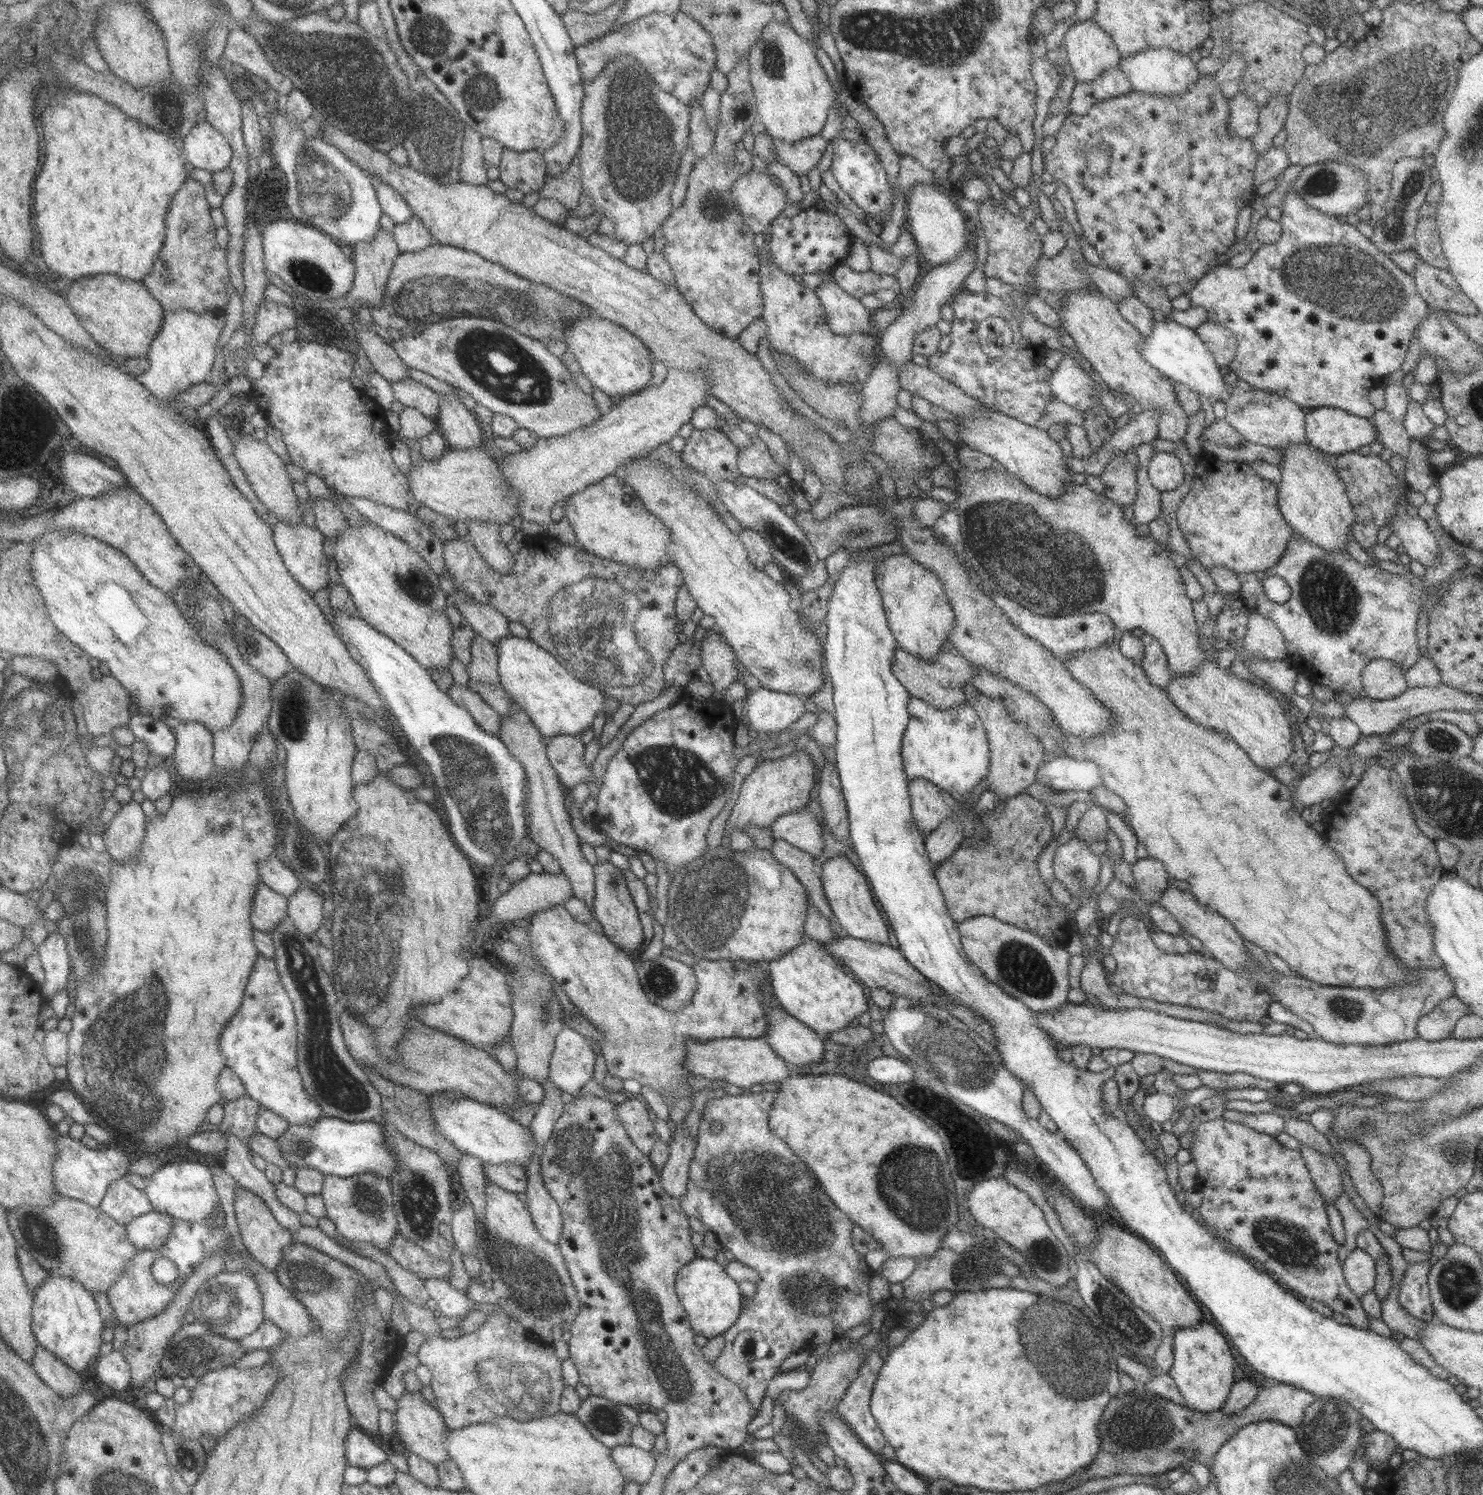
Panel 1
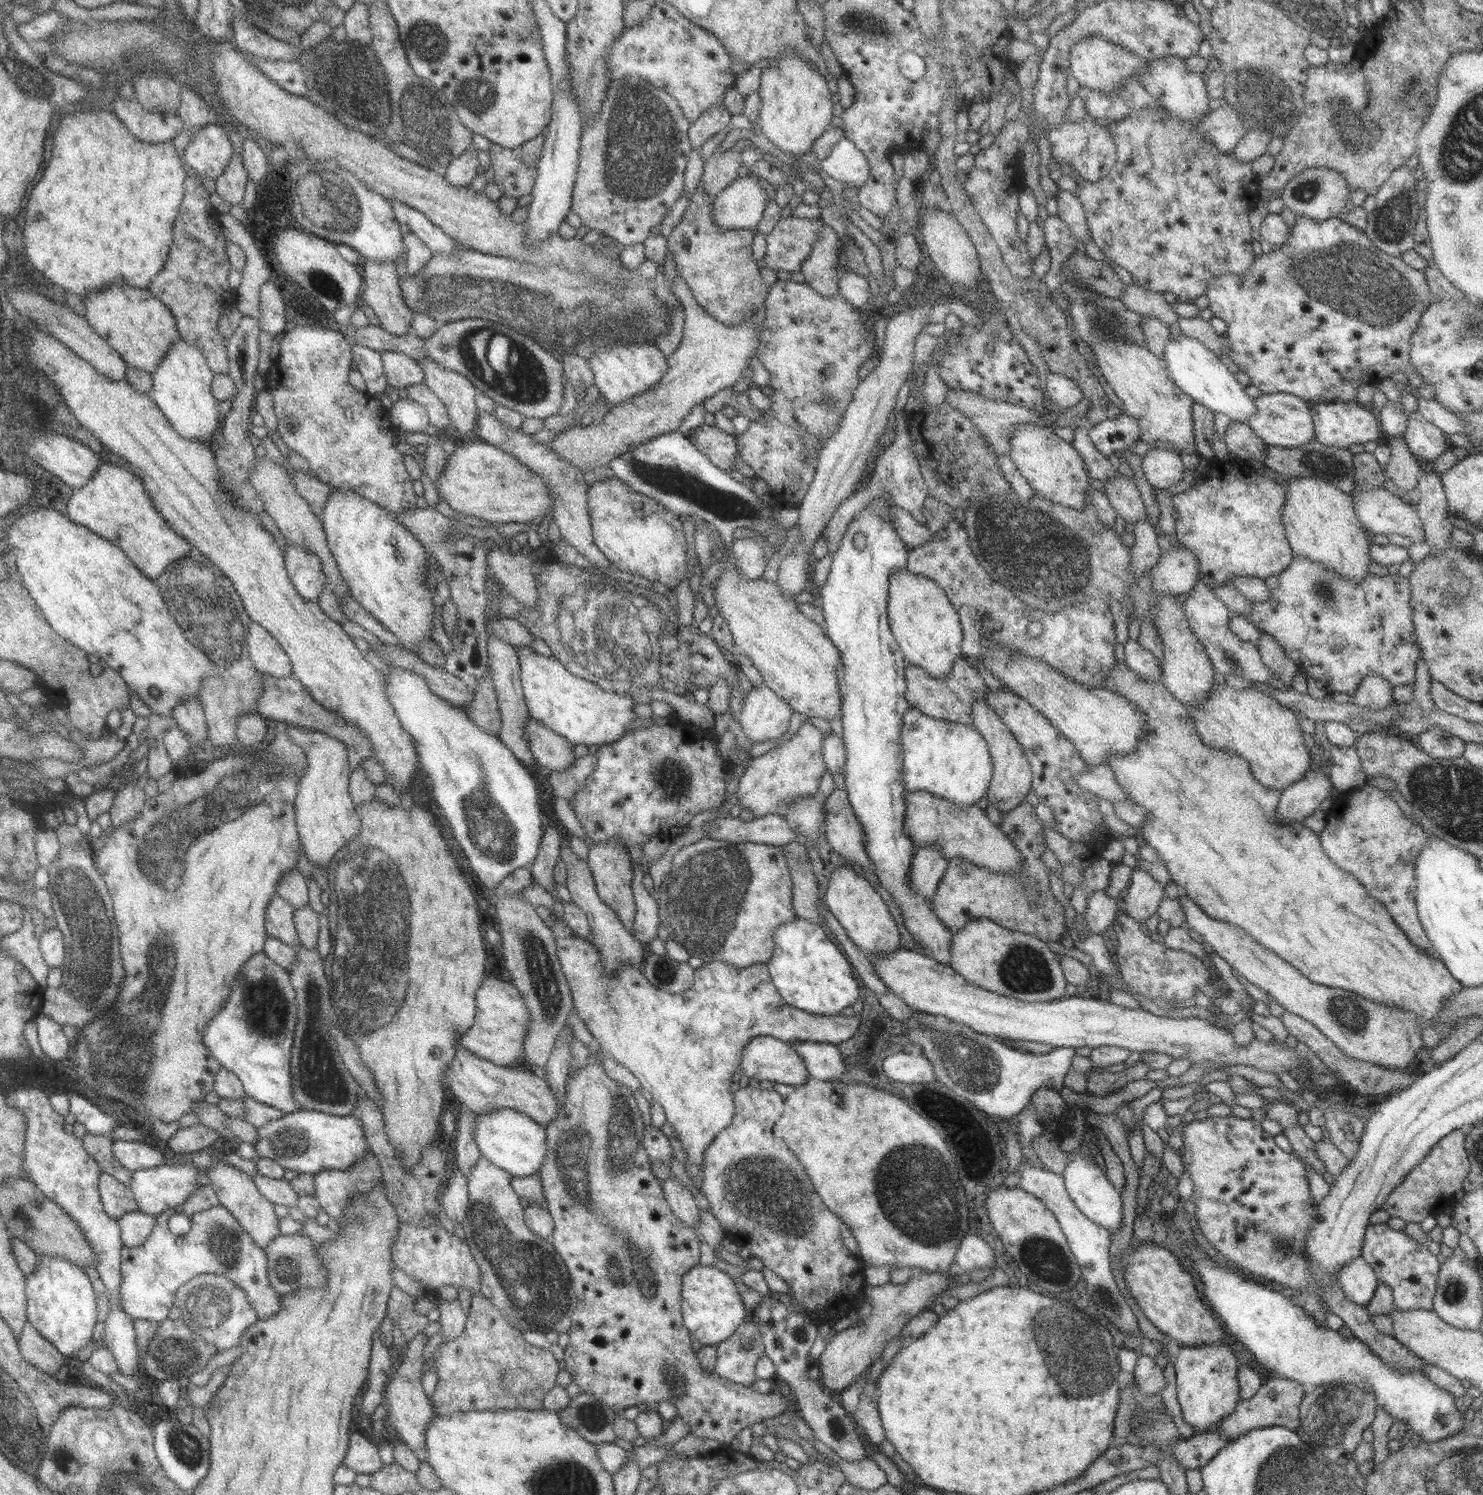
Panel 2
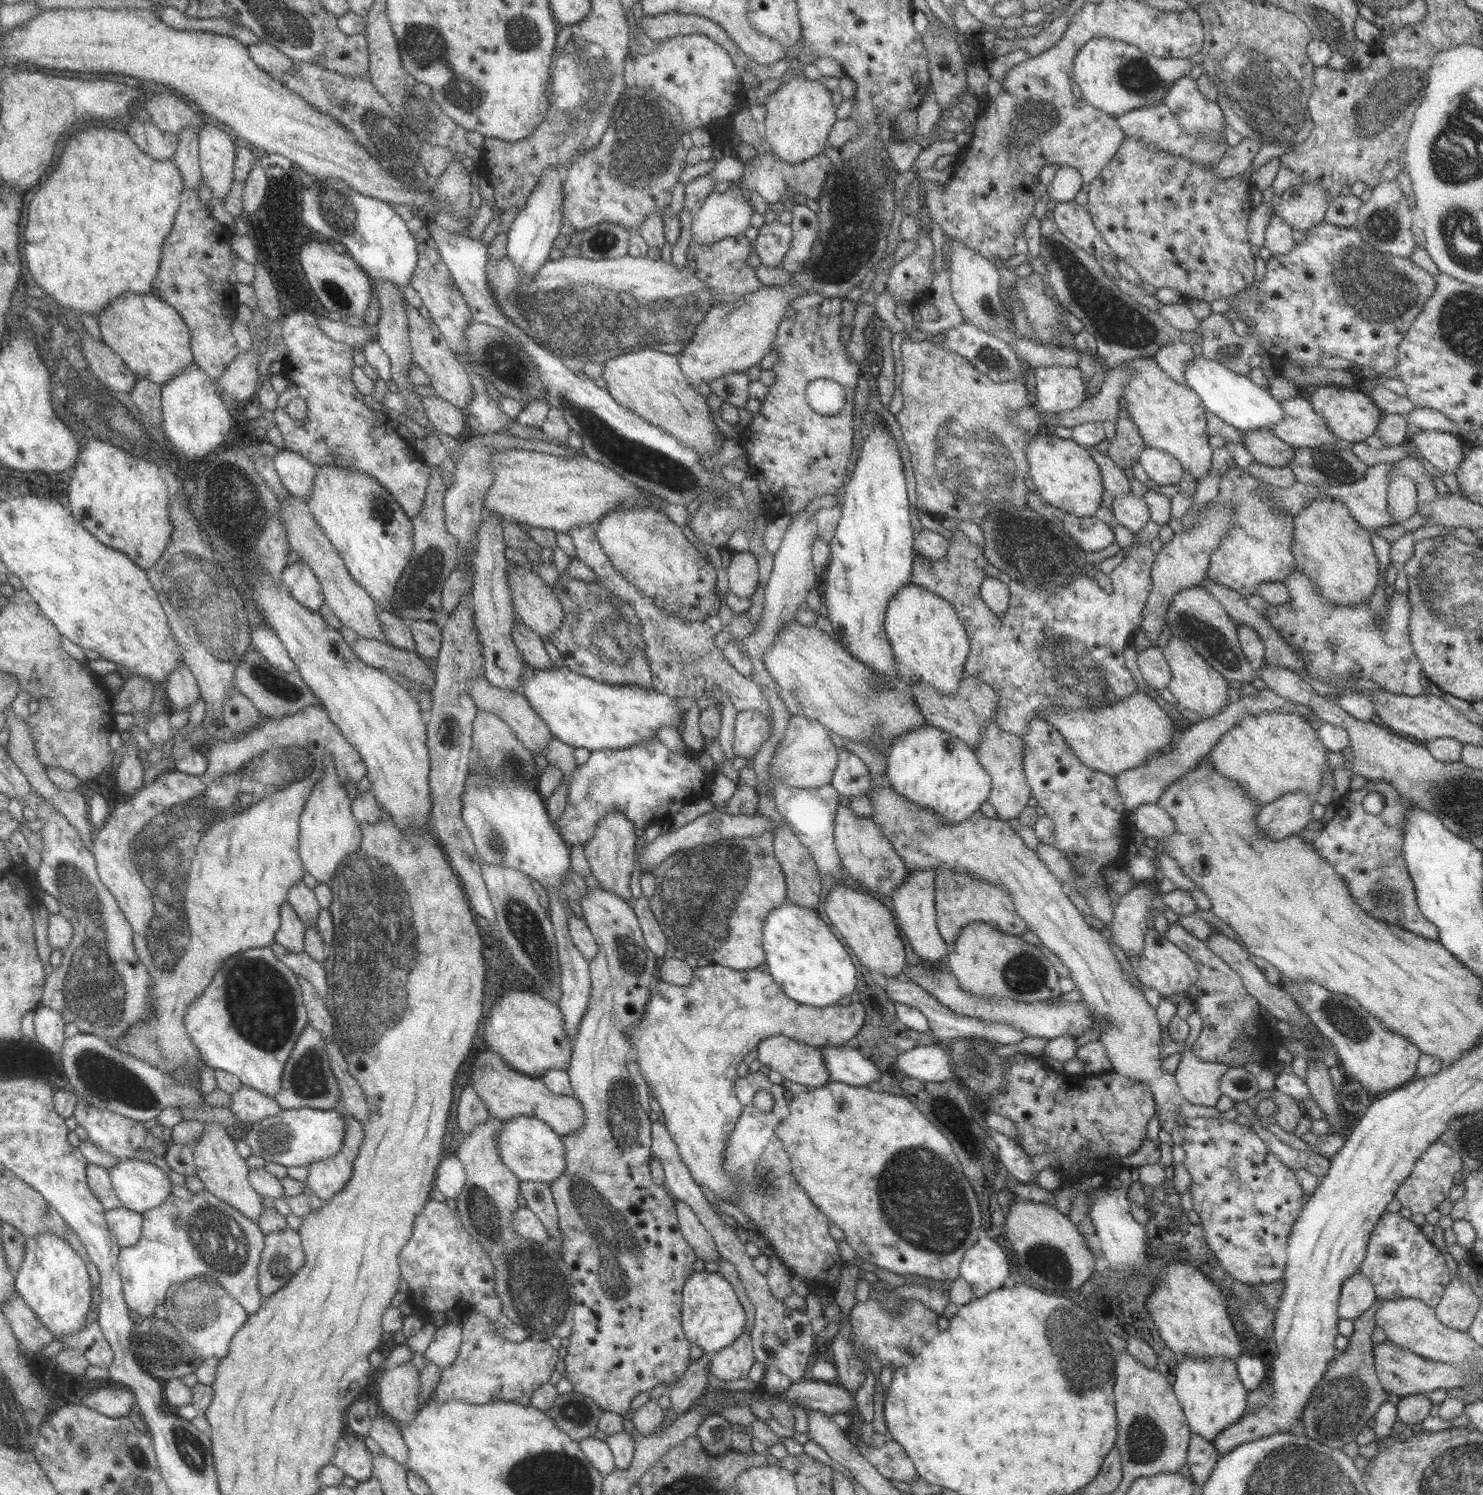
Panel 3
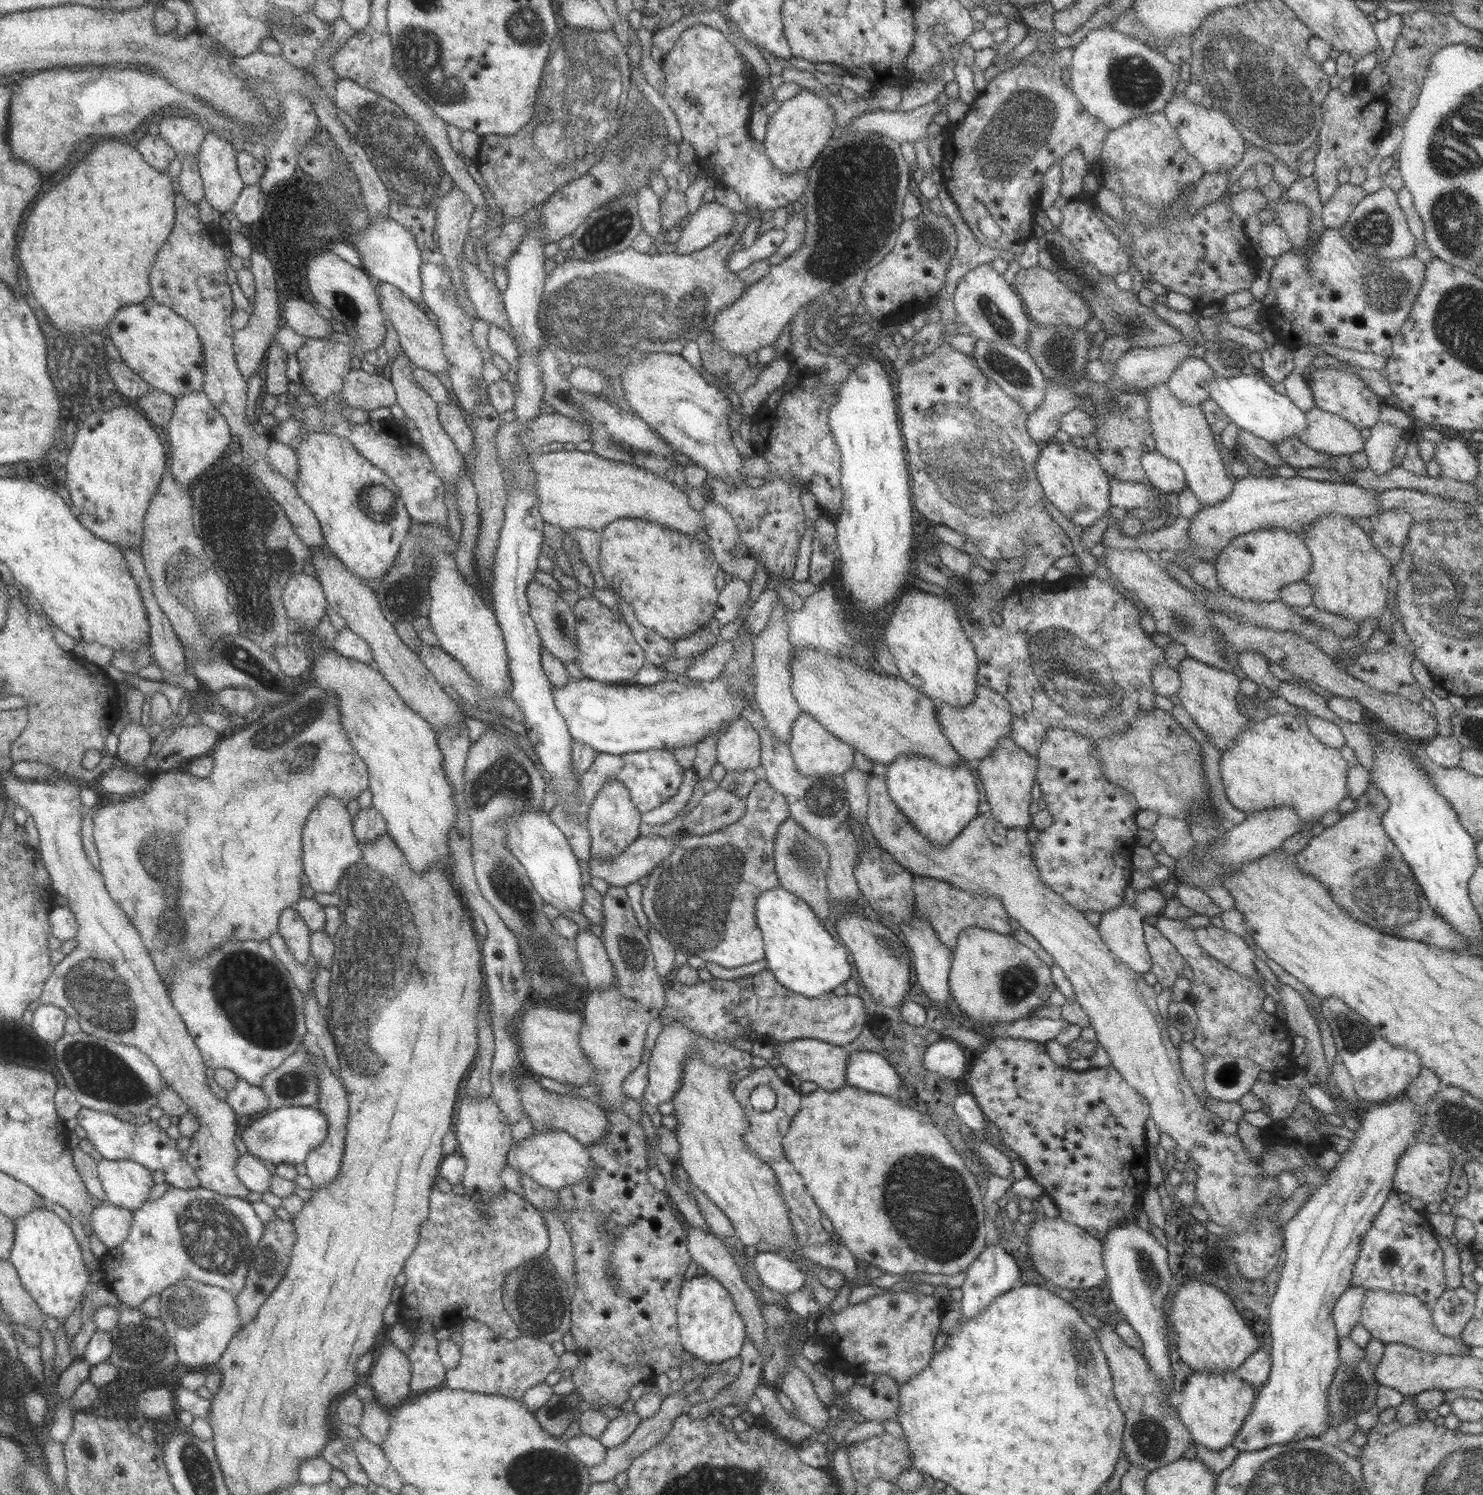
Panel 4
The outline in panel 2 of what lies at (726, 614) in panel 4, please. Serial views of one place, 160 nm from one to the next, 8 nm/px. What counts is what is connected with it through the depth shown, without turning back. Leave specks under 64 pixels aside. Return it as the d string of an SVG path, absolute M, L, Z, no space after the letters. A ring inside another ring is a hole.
M736 537L731 550L741 575L750 580L762 577L768 562L762 544L752 538Z

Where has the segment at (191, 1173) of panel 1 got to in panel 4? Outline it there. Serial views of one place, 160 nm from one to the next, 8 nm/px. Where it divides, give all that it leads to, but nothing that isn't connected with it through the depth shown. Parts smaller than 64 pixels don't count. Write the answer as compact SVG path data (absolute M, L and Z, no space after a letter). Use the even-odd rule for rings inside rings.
M132 1160L99 1161L108 1202L134 1212L141 1210L149 1202L156 1186L154 1171L145 1164Z

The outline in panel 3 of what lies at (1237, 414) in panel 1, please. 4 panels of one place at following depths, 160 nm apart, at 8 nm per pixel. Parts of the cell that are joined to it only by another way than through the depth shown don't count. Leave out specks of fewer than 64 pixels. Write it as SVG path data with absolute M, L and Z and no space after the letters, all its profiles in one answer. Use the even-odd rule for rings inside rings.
M1292 397L1279 401L1279 404L1284 411L1283 419L1270 425L1269 430L1286 444L1295 448L1314 448L1321 444L1351 448L1353 445L1339 440L1326 426L1322 416L1314 412L1311 402L1303 397Z

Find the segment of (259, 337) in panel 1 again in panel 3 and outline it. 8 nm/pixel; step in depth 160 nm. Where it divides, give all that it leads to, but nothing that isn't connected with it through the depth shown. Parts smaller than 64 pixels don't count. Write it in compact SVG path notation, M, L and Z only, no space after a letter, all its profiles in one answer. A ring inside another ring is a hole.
M296 312L281 319L283 342L286 348L281 376L289 382L286 392L279 394L274 416L277 427L282 433L286 448L301 454L315 464L316 467L327 462L333 462L345 468L353 468L357 472L369 474L378 484L381 484L404 509L404 512L414 518L423 507L426 487L429 483L431 467L424 465L422 458L412 450L392 425L391 415L383 410L370 408L364 403L364 395L360 394L351 380L354 360L354 348L348 344L332 340L318 324L314 314ZM292 398L304 398L307 404L307 415L303 420L292 419L285 408Z

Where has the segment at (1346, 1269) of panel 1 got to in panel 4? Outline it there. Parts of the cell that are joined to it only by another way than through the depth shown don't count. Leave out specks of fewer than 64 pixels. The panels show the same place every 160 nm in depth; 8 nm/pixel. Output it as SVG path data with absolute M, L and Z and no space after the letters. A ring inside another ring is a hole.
M1349 1285L1346 1292L1335 1302L1333 1317L1338 1337L1349 1337L1350 1331L1360 1326L1361 1308L1367 1289L1361 1286Z

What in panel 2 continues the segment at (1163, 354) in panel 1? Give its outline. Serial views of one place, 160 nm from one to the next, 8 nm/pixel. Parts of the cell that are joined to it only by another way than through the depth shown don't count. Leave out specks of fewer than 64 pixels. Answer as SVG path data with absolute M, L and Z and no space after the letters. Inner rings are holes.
M1186 335L1172 336L1164 349L1168 377L1194 401L1214 412L1222 412L1231 420L1247 422L1247 418L1256 411L1253 399L1245 392L1245 388L1234 379L1234 374L1228 370L1224 362L1215 352L1206 348L1199 340Z

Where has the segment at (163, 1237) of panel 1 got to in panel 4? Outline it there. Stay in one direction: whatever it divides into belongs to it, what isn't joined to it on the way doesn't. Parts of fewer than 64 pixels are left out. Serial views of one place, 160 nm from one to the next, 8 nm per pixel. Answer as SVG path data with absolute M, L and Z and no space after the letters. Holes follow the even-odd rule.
M104 1202L92 1216L94 1232L109 1249L119 1248L132 1235L135 1212Z

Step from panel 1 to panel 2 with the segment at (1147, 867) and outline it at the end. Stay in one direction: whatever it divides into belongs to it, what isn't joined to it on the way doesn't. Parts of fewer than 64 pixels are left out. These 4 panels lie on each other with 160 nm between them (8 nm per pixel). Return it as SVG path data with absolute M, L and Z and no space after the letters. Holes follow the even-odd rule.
M1134 867L1125 898L1126 910L1123 914L1136 920L1136 924L1146 921L1157 912L1164 898L1165 885L1155 880L1152 874Z

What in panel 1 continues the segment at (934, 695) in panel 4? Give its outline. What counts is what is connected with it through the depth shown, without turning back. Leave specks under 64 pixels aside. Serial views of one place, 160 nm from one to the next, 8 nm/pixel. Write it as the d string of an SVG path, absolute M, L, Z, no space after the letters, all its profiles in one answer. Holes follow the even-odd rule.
M905 552L892 554L875 568L875 580L882 595L887 621L898 646L911 655L933 661L949 639L955 614L945 584L935 572L916 562Z

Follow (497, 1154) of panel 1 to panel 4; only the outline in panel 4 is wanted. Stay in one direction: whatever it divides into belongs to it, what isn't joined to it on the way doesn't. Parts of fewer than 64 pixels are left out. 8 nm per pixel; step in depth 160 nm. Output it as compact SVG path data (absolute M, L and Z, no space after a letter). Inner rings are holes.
M550 1129L534 1133L518 1142L513 1142L507 1152L507 1164L516 1172L529 1176L540 1186L559 1191L564 1187L581 1183L593 1175L588 1145L570 1136L569 1132Z

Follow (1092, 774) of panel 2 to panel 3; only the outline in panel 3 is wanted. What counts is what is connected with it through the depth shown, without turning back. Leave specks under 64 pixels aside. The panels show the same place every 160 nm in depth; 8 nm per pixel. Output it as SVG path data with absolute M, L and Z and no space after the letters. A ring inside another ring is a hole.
M1269 687L1263 689L1256 694L1241 696L1238 702L1230 703L1224 707L1220 713L1209 719L1199 719L1194 722L1189 728L1182 732L1177 743L1172 746L1169 751L1160 753L1156 757L1152 757L1144 765L1134 768L1134 770L1126 770L1121 774L1116 775L1116 789L1118 789L1118 795L1122 797L1124 801L1124 809L1129 811L1132 808L1138 808L1141 805L1148 805L1157 803L1162 796L1162 792L1176 780L1180 780L1182 775L1190 774L1194 768L1198 768L1200 761L1206 759L1212 748L1214 748L1218 739L1220 739L1234 724L1236 721L1254 715L1254 713L1261 712L1283 712L1283 713L1298 713L1302 717L1312 715L1314 712L1312 709L1304 706L1303 704L1295 703L1294 701L1285 699L1283 696L1276 694Z

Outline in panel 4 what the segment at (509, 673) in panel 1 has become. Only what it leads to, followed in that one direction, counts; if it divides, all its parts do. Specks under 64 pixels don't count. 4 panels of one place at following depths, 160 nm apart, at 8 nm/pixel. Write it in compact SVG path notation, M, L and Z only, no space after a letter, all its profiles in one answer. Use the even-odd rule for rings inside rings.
M749 668L751 679L743 686L741 692L729 692L729 680L724 673L710 681L698 681L697 685L688 686L677 681L660 681L655 685L638 683L603 683L588 677L575 679L572 677L565 687L553 686L555 707L566 721L568 731L574 743L586 745L598 753L610 755L626 755L632 752L648 750L674 750L682 747L697 746L698 742L710 734L719 735L721 725L742 717L741 710L748 699L755 694L755 668Z

